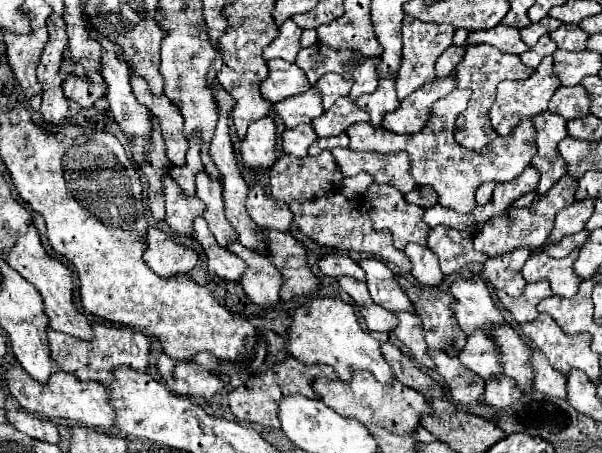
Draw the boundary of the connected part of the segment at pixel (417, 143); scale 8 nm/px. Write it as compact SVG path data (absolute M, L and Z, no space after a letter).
M454 90L450 96L436 100L432 106L430 120L426 122L426 126L418 134L396 134L396 132L390 132L384 128L374 128L368 122L354 124L354 128L346 130L346 134L350 136L350 150L372 150L372 152L380 152L380 154L390 154L390 152L400 152L400 150L408 152L410 154L410 174L418 186L432 186L438 192L438 202L446 208L454 208L456 212L472 212L476 208L474 194L476 194L480 184L490 182L490 180L492 182L514 180L514 176L518 176L522 172L522 168L526 168L530 164L530 156L534 156L534 132L536 130L534 130L534 124L530 118L522 118L514 126L510 136L498 136L494 142L490 142L484 148L484 154L482 152L470 152L466 148L454 144L454 126L452 124L456 122L456 116L466 110L470 94L472 94L470 90Z

